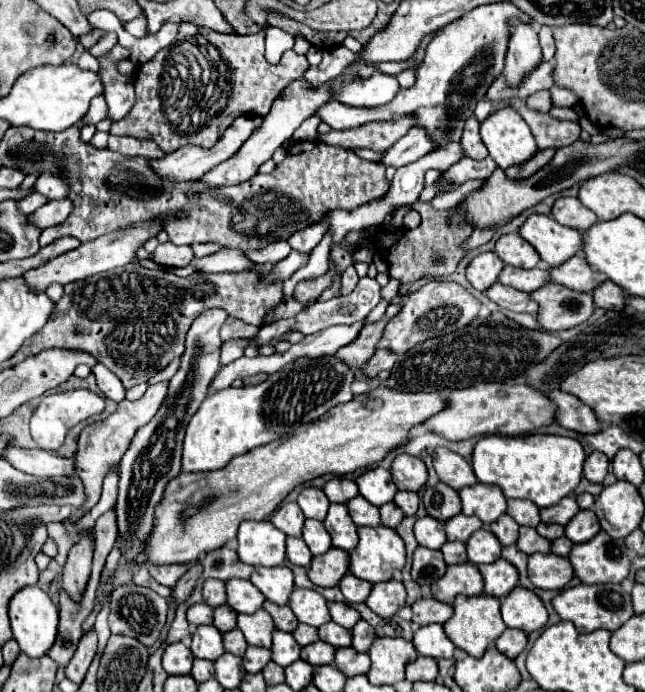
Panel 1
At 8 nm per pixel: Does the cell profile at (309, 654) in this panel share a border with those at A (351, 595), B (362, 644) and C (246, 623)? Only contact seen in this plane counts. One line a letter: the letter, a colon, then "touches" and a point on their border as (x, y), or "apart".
A: apart
B: apart
C: apart

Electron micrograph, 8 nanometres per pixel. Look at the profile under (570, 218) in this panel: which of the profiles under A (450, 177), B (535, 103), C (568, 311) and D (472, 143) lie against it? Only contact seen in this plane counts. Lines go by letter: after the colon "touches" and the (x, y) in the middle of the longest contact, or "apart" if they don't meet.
A: apart
B: apart
C: apart
D: apart

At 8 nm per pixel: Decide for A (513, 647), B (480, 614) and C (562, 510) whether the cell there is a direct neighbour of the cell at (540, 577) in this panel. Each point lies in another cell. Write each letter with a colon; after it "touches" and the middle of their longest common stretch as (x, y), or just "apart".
A: apart
B: apart
C: apart

